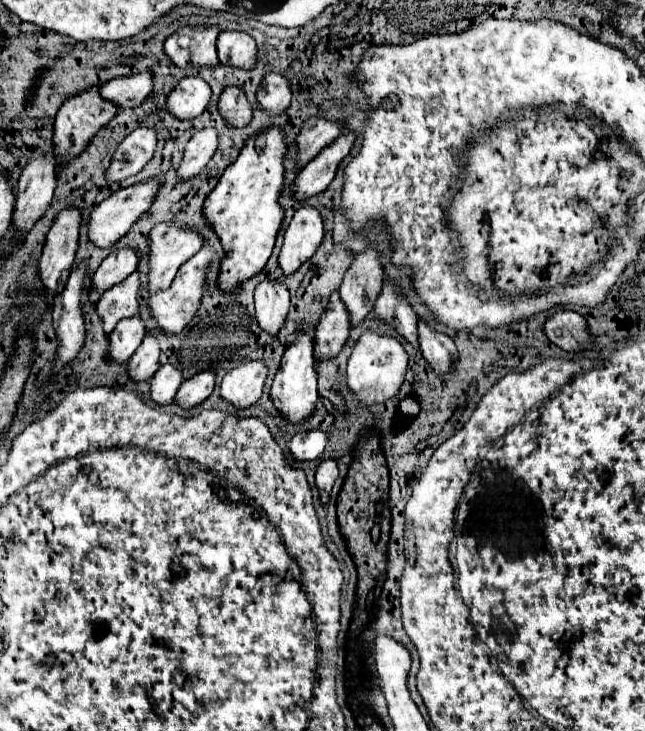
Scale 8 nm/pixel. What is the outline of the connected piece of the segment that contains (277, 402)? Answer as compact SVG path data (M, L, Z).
M300 330L300 334L296 334L296 342L290 342L286 346L282 366L280 366L280 370L274 378L272 392L270 392L274 406L290 422L302 422L304 418L308 418L314 412L314 406L316 406L316 400L318 400L316 364L318 364L318 360L314 358L314 334L310 330Z

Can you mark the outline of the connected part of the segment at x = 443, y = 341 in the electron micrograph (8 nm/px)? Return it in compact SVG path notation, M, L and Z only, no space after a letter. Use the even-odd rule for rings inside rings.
M418 318L418 346L422 356L432 364L434 372L448 372L456 360L456 346L450 336L432 330L422 318Z

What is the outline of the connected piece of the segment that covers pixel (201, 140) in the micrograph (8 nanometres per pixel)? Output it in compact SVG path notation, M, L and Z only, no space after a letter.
M204 128L190 138L184 150L182 164L178 168L178 178L188 180L198 176L204 170L204 166L216 152L216 138L218 138L218 130L212 128Z

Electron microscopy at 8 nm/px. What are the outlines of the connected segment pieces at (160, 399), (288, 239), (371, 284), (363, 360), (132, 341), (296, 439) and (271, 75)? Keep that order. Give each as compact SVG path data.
M174 364L160 366L160 370L150 380L152 400L158 404L170 404L176 396L176 390L182 386L182 382L184 382L184 378L182 378L180 368L176 368Z
M302 204L284 234L284 246L278 258L282 272L292 274L298 270L316 252L322 236L324 224L320 212L308 204Z
M368 248L354 256L354 262L340 286L340 298L350 312L352 326L360 324L372 310L382 286L382 274L384 268L380 262L380 252L376 248Z
M364 330L358 342L354 344L352 356L348 360L348 372L346 372L348 386L362 404L384 402L400 390L406 366L408 366L408 354L396 338L384 336L376 330Z
M136 314L128 320L120 320L116 324L114 332L110 334L110 356L116 362L128 362L130 356L142 344L144 336L146 336L146 326L144 326L144 320L140 318L140 314Z
M320 428L296 432L290 440L290 452L294 460L316 460L322 456L328 442L328 434Z
M268 72L264 76L264 82L260 84L256 96L258 96L260 106L268 114L280 114L280 112L284 112L288 108L290 98L292 98L290 82L280 72Z

